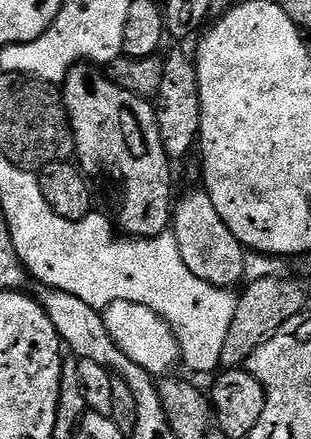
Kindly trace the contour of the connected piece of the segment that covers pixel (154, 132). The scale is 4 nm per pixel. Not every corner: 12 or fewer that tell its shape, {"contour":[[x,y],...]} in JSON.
{"contour":[[82,61],[65,75],[75,159],[121,186],[116,226],[171,227],[173,171],[148,99]]}

